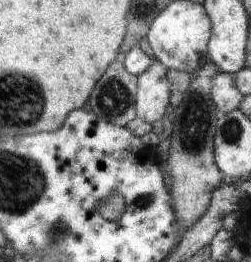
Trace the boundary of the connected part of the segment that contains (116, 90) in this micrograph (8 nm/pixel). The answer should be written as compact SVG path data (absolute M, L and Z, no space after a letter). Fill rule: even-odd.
M116 61L108 69L106 75L100 79L100 83L94 88L90 99L93 113L98 114L102 119L115 123L119 126L128 127L138 115L136 107L136 96L139 90L139 76L134 75L127 67L125 62Z

